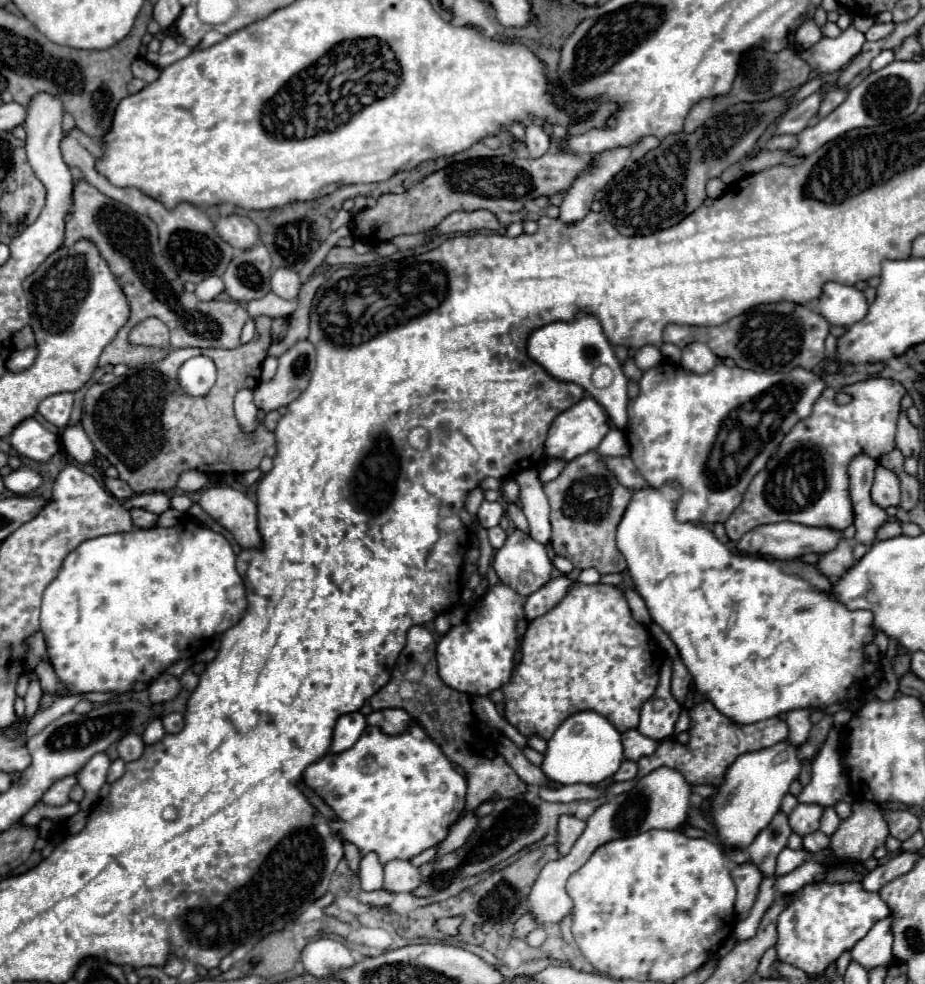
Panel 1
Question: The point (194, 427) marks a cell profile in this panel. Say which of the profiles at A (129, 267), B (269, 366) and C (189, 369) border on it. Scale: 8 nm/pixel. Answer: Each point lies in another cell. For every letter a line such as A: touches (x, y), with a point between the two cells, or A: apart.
A: touches (169, 342)
B: touches (261, 367)
C: touches (188, 360)

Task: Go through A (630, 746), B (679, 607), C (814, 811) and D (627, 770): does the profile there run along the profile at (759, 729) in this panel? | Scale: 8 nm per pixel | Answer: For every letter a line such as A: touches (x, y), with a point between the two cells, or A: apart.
A: touches (649, 754)
B: touches (733, 720)
C: apart
D: touches (637, 769)

